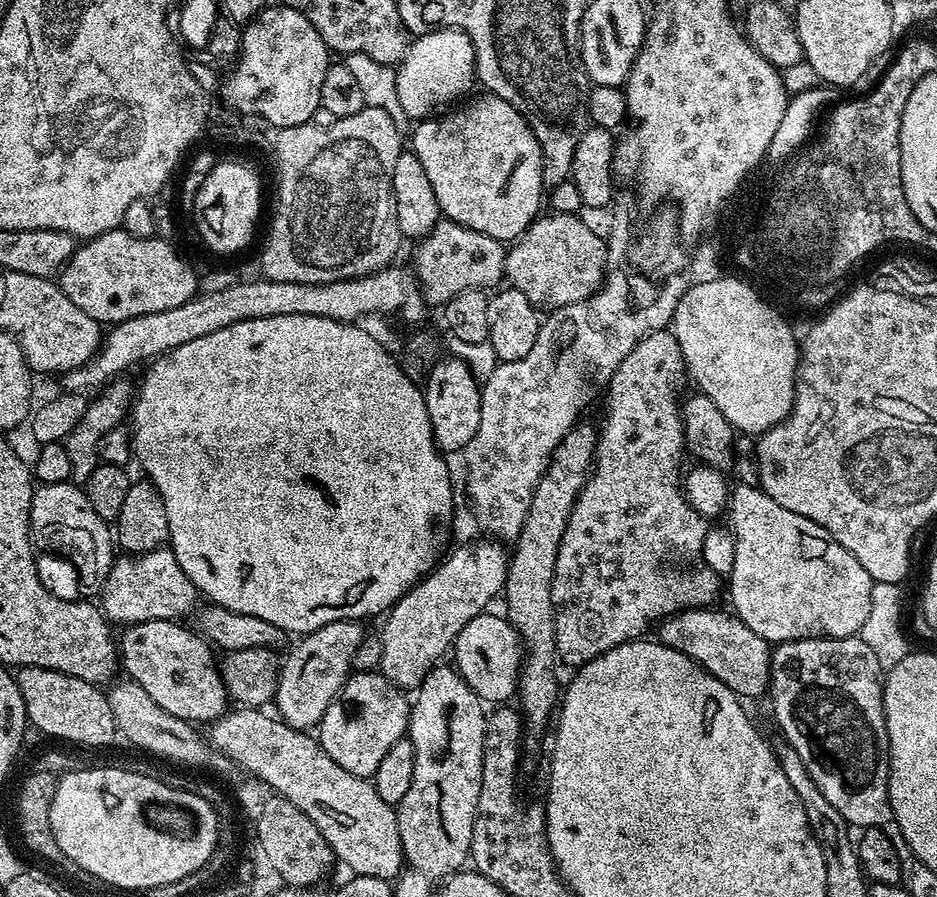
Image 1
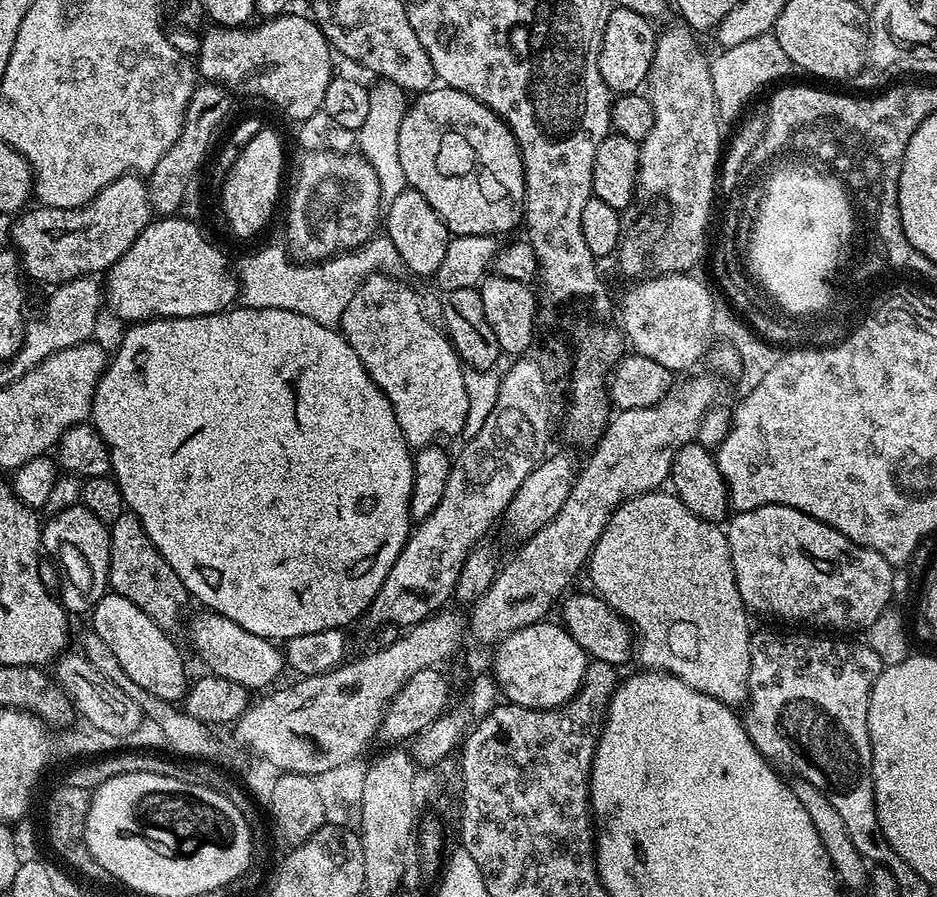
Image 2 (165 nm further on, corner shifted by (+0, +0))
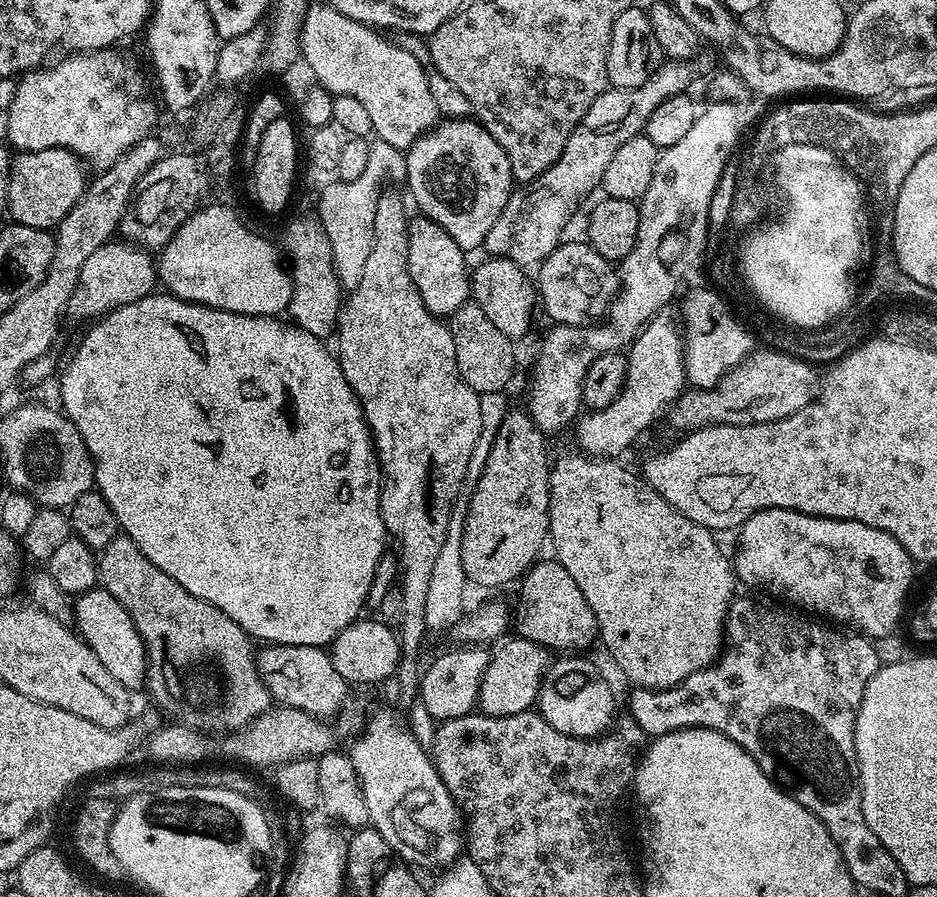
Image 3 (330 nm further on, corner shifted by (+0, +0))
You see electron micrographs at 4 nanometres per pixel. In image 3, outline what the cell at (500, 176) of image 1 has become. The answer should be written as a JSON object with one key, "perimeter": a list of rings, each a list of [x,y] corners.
{"perimeter":[[[472,118],[441,119],[432,131],[413,142],[406,152],[407,184],[417,209],[438,222],[465,250],[483,245],[514,191],[506,150]]]}

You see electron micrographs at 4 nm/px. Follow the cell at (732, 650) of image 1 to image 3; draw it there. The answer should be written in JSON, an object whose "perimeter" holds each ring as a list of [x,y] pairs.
{"perimeter":[[[555,559],[537,562],[524,573],[519,581],[520,597],[514,604],[514,632],[521,640],[533,640],[535,644],[549,650],[584,650],[598,640],[594,610],[586,602],[586,594],[578,590],[578,582],[566,574],[566,570]]]}

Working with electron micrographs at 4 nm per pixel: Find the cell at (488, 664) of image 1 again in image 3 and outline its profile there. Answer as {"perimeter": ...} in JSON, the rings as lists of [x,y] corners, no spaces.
{"perimeter":[[[568,654],[565,660],[560,660],[551,665],[544,680],[540,683],[540,695],[538,697],[538,715],[554,730],[562,730],[562,734],[570,734],[581,738],[595,738],[607,733],[613,727],[614,717],[617,715],[616,700],[612,697],[612,688],[600,677],[600,672],[588,660],[583,660],[583,655]]]}

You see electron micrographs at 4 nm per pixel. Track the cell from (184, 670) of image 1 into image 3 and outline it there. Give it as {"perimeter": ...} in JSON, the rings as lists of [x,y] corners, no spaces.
{"perimeter":[[[97,586],[75,597],[74,607],[75,631],[90,646],[90,650],[94,650],[98,662],[102,662],[102,666],[106,666],[106,670],[110,670],[110,674],[114,674],[114,678],[118,678],[124,688],[143,689],[148,674],[146,650],[140,631],[134,626],[130,614],[126,614],[122,602],[118,602],[118,598],[114,598],[114,594],[105,588]]]}

